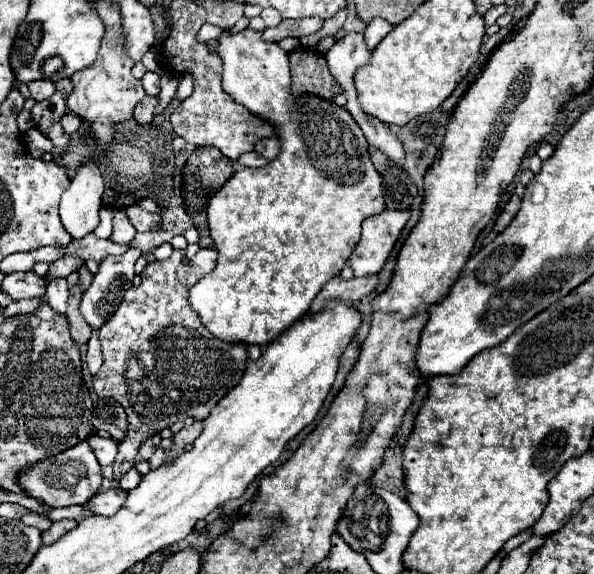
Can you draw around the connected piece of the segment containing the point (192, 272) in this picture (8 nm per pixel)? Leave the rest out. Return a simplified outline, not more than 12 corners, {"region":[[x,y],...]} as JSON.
{"region":[[215,249],[147,263],[99,329],[101,399],[127,439],[205,419],[241,381],[247,345],[187,301]]}

